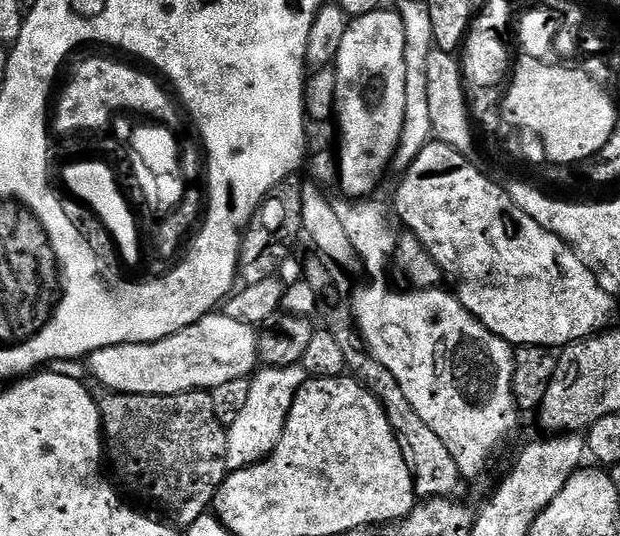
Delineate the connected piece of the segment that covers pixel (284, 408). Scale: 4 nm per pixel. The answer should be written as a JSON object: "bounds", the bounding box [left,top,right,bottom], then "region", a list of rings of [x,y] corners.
{"bounds":[227,365,309,469],"region":[[[301,365],[278,369],[259,369],[251,379],[251,399],[246,403],[241,417],[233,421],[227,433],[227,465],[238,469],[262,463],[281,441],[287,418],[297,393],[303,388],[309,376]]]}

